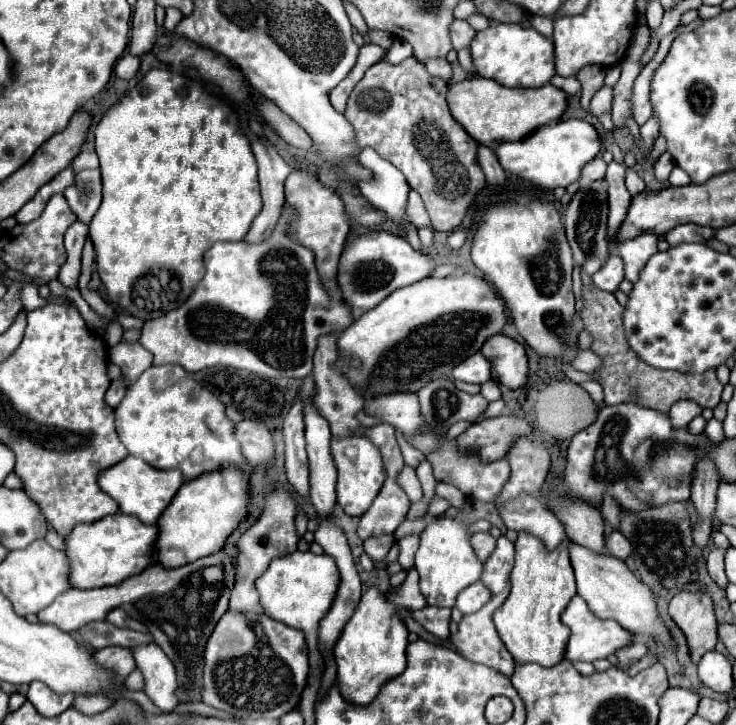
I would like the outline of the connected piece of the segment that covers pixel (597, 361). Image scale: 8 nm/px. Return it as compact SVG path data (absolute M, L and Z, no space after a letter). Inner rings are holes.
M581 350L577 362L573 362L573 368L581 372L595 372L601 368L601 364L603 364L601 356L597 356L593 350Z

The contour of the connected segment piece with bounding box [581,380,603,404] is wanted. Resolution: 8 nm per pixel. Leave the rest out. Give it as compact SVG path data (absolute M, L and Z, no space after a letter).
M591 380L591 382L583 382L581 386L589 392L589 396L591 396L597 404L601 404L601 402L603 402L603 388L601 388L601 384L599 384L599 382L593 382L593 380Z

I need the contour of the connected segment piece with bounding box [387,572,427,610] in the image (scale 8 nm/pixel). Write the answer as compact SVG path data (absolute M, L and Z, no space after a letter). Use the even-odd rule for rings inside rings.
M409 572L407 574L407 580L405 580L400 586L395 587L395 590L389 590L387 592L387 598L397 604L399 608L411 608L411 610L421 610L427 606L425 598L421 596L419 592L419 586L417 586L417 572Z

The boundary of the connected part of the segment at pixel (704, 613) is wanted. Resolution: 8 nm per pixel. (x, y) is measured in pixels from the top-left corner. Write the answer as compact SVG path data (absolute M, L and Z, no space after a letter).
M679 592L669 602L669 614L683 630L691 660L697 664L717 644L717 620L711 596L703 592Z

